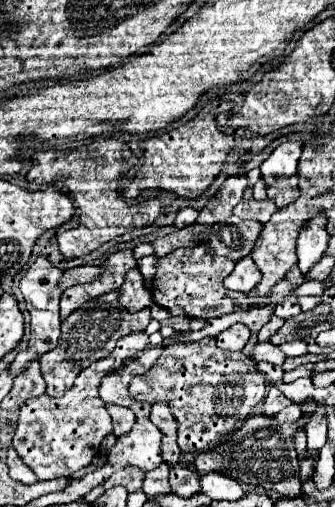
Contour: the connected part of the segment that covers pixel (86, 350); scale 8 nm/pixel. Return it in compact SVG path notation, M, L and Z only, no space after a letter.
M101 297L97 301L99 301L97 309L87 309L87 311L79 309L79 311L71 313L67 319L63 319L61 321L61 339L59 339L57 347L53 351L49 351L49 355L43 355L39 359L49 397L61 397L65 391L69 391L73 387L75 377L85 367L103 359L105 355L109 355L121 337L137 333L137 331L145 331L145 327L151 321L149 309L129 313L127 309L115 309L113 307L115 301L111 297Z

